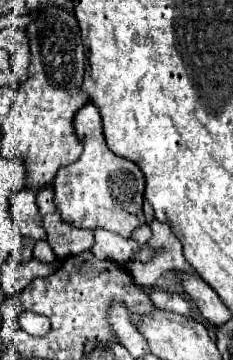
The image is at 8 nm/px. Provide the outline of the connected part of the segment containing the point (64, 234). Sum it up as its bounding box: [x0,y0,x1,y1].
[36,187,94,259]

